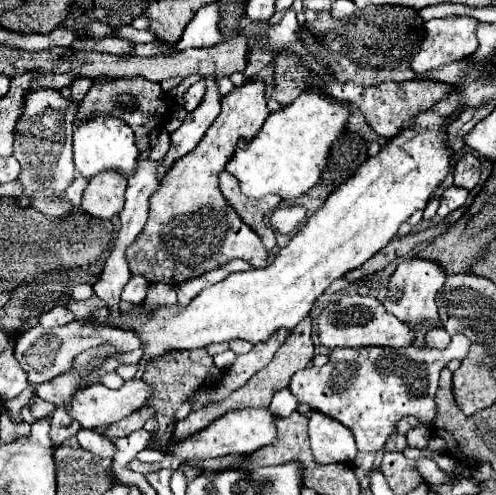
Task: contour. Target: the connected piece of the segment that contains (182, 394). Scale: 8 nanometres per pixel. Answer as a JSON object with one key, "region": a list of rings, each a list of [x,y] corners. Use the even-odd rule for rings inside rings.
{"region":[[[205,348],[201,350],[173,350],[173,352],[165,352],[159,358],[153,358],[143,372],[143,382],[149,384],[153,388],[151,398],[147,400],[147,406],[155,408],[155,418],[159,420],[159,430],[153,434],[153,438],[149,440],[149,448],[159,448],[165,446],[165,442],[173,436],[173,426],[175,426],[175,412],[179,410],[179,406],[195,392],[203,386],[205,376],[209,372],[209,368],[213,366],[213,358],[207,354]]]}

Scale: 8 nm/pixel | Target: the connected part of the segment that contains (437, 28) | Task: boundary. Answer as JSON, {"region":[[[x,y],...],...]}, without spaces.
{"region":[[[445,16],[425,22],[425,40],[411,68],[425,72],[473,54],[479,46],[475,30],[479,22],[471,16]]]}

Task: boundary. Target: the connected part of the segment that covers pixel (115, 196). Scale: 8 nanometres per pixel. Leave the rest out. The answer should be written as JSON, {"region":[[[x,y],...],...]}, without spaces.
{"region":[[[99,172],[99,176],[93,176],[89,180],[89,186],[83,192],[81,210],[111,220],[115,214],[119,214],[125,206],[125,188],[127,188],[127,176],[121,172]]]}

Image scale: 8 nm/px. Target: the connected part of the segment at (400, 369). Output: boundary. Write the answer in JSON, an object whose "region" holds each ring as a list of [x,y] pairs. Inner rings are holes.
{"region":[[[459,332],[451,338],[451,344],[445,350],[415,346],[339,348],[339,352],[331,352],[331,360],[323,368],[313,366],[293,374],[289,390],[299,402],[309,404],[313,412],[327,414],[351,428],[359,452],[377,452],[395,432],[395,424],[403,416],[415,416],[425,426],[433,424],[439,372],[449,360],[465,358],[469,346],[469,338]],[[403,384],[409,384],[409,388]]]}

